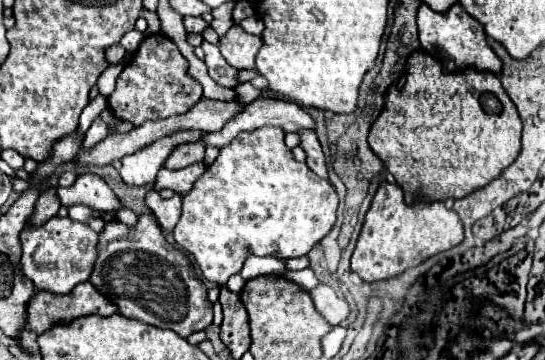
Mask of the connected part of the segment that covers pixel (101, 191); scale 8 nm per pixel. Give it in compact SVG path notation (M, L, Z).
M81 173L75 185L71 187L57 187L57 197L65 207L81 203L91 209L109 211L109 213L121 209L121 203L115 197L115 193L93 173Z

